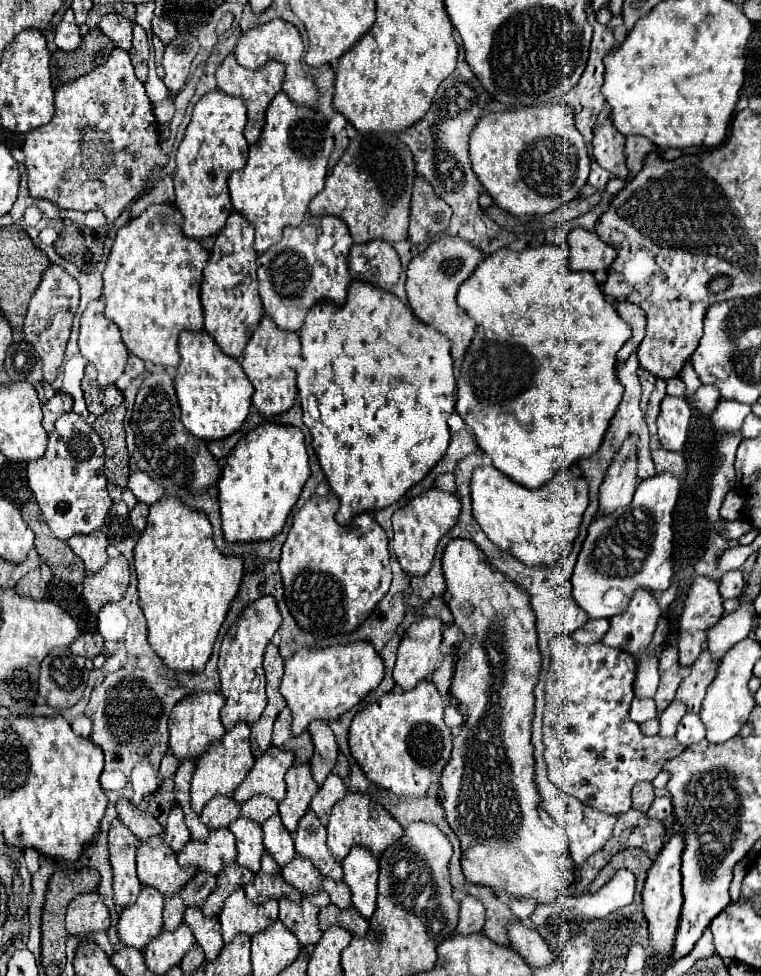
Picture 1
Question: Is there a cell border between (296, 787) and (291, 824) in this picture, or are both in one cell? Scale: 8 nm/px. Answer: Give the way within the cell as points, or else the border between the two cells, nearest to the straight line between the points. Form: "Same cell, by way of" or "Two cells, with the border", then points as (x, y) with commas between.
Same cell, by way of (295, 805)

